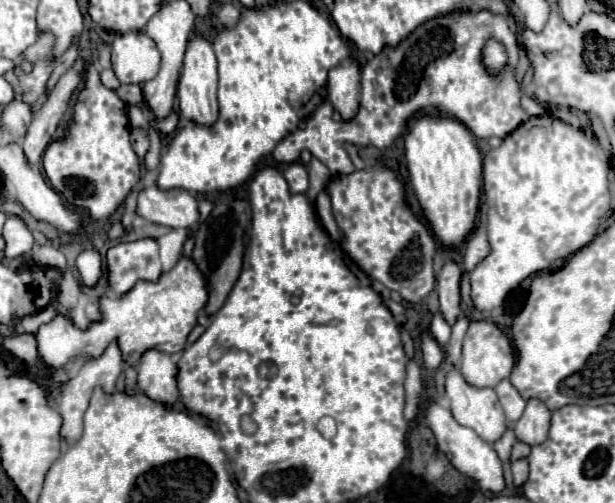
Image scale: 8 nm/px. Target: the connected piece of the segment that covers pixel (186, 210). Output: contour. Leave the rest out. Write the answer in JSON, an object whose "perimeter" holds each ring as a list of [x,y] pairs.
{"perimeter":[[[153,184],[139,190],[137,216],[169,228],[191,228],[199,220],[197,198],[187,190],[161,190]]]}

